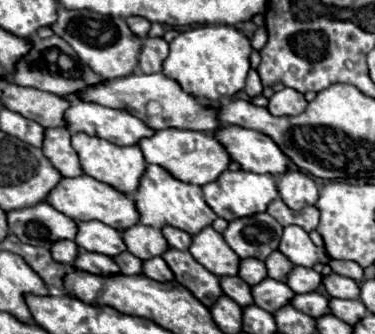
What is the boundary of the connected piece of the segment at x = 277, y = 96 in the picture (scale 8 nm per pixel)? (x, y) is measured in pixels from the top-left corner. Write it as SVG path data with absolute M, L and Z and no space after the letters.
M283 88L281 92L275 92L269 98L269 112L273 116L297 116L305 110L307 100L301 92L293 90L293 88Z

